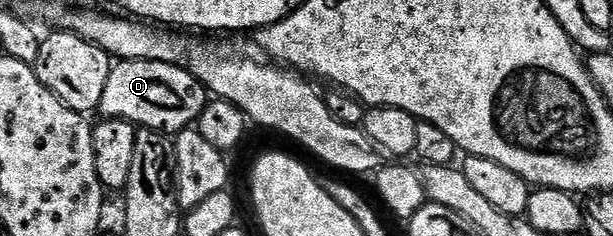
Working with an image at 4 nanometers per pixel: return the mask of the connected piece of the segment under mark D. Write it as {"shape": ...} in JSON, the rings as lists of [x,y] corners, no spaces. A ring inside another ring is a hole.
{"shape":[[[120,60],[112,63],[105,94],[98,111],[112,120],[127,120],[139,128],[151,128],[164,134],[186,132],[198,121],[209,103],[209,93],[202,82],[185,68],[169,62]]]}

